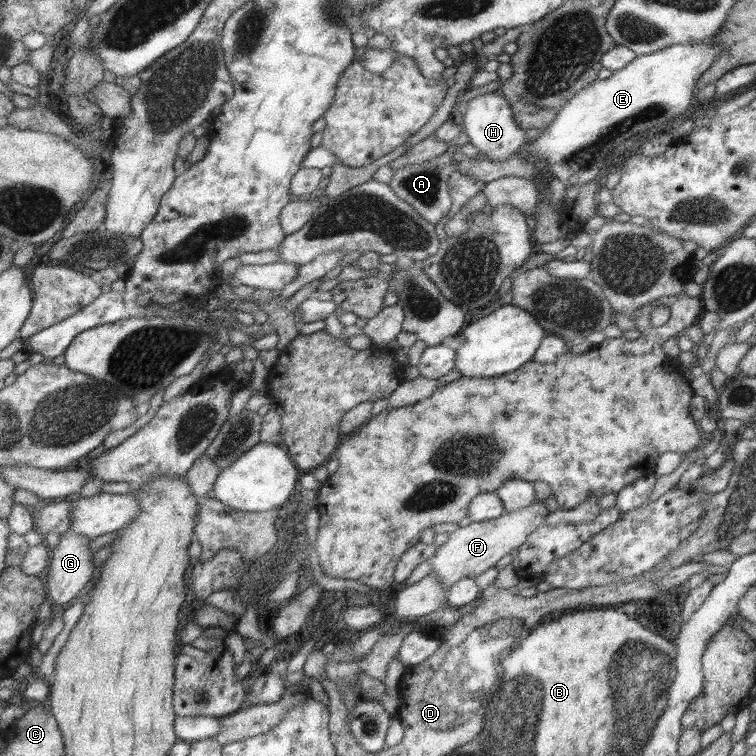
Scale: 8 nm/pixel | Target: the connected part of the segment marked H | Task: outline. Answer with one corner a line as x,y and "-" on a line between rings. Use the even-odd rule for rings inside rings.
493,91
481,94
481,96
473,96
467,102
458,120
463,127
463,132
469,138
469,143
477,149
478,153
484,154
487,160
495,162
508,160
509,155
518,152
530,135
514,122
512,109
505,98

